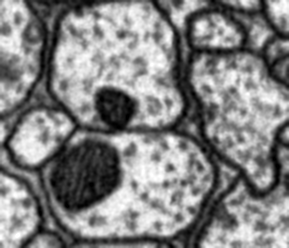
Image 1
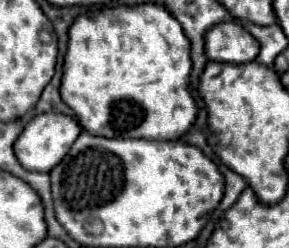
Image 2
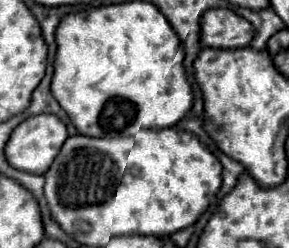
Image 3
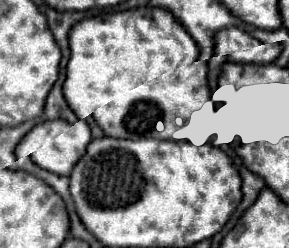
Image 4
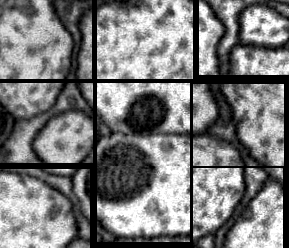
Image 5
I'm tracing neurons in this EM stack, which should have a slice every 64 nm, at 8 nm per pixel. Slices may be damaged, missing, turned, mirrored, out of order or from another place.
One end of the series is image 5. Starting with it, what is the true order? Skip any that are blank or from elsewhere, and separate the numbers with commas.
5, 4, 3, 2, 1

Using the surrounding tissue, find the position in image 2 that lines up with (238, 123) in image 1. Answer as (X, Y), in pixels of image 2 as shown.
(243, 136)

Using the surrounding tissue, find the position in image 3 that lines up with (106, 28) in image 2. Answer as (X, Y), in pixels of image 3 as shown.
(91, 28)

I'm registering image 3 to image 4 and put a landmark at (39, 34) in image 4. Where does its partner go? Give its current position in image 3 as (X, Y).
(27, 29)

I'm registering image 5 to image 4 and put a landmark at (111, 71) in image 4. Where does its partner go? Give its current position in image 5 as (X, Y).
(125, 59)

